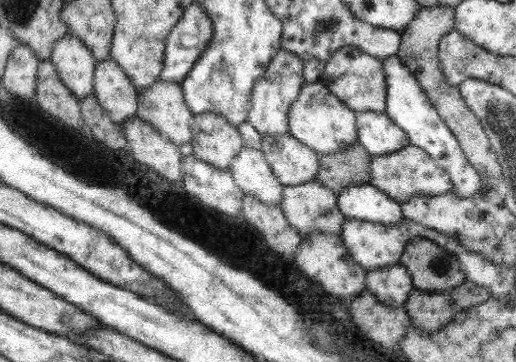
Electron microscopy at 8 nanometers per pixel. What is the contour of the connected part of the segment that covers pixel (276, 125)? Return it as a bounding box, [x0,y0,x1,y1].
[247,49,305,137]

